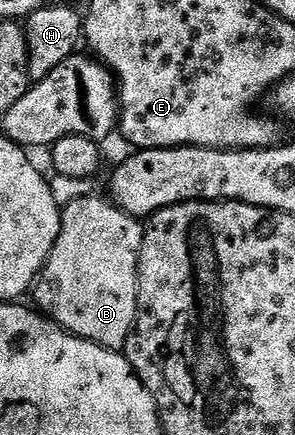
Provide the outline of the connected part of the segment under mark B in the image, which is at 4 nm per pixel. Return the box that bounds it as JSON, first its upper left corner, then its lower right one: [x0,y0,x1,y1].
[32,195,144,352]

